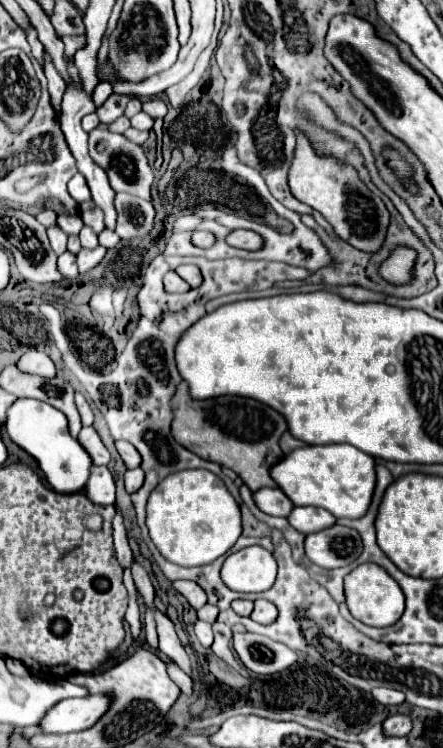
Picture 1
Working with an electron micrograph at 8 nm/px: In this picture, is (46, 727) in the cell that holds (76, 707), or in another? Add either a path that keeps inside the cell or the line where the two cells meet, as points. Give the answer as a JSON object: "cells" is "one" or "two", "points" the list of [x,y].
{"cells":"one","points":[[62,715]]}

